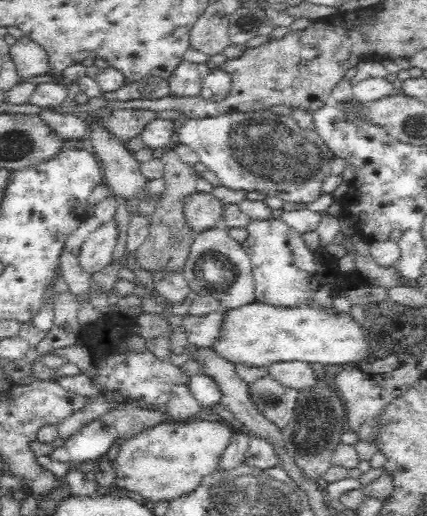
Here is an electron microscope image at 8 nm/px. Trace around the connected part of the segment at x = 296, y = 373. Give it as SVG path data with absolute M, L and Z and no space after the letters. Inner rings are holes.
M292 361L270 364L266 366L268 375L285 388L298 392L310 389L316 384L316 374L307 362Z

